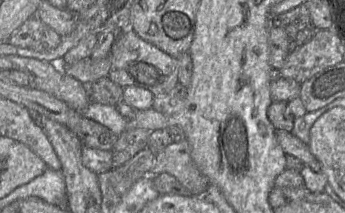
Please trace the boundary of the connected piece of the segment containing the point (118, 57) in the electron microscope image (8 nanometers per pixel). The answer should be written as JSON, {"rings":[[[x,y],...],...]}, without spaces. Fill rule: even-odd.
{"rings":[[[130,26],[120,30],[117,35],[110,52],[109,78],[122,87],[135,85],[146,88],[154,96],[169,93],[179,82],[177,59],[142,39]]]}

